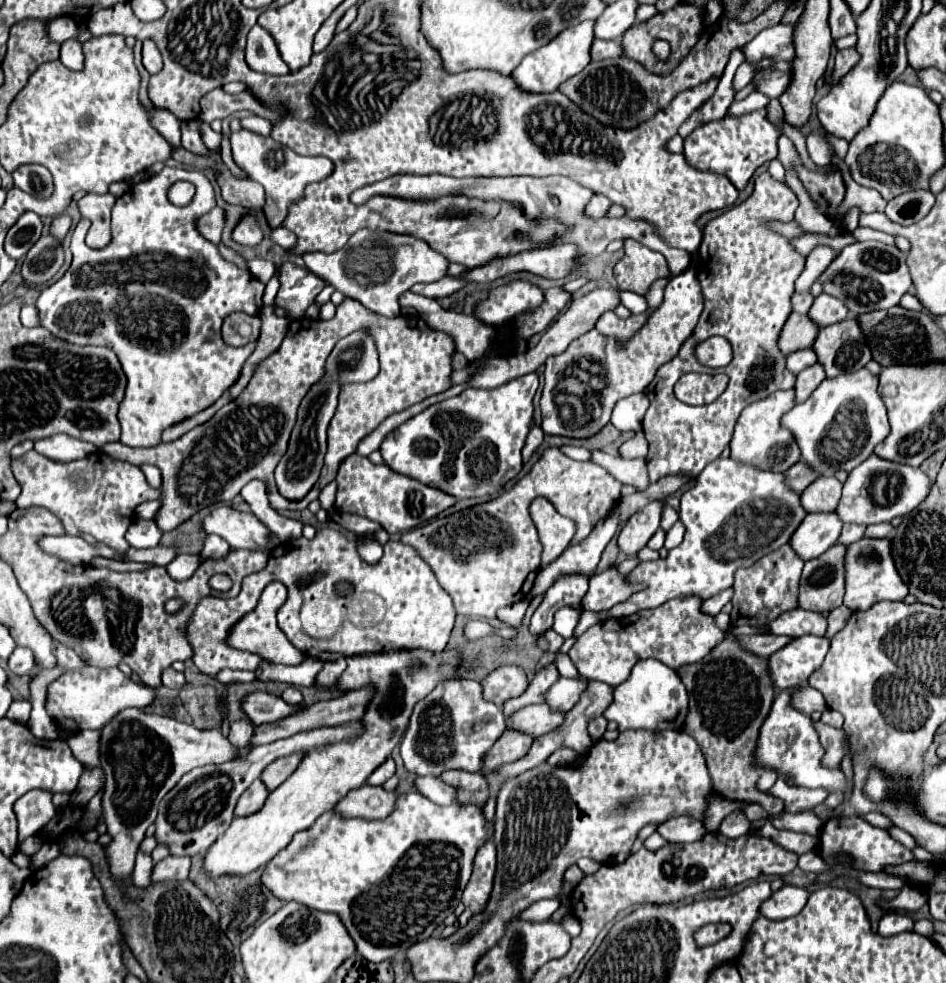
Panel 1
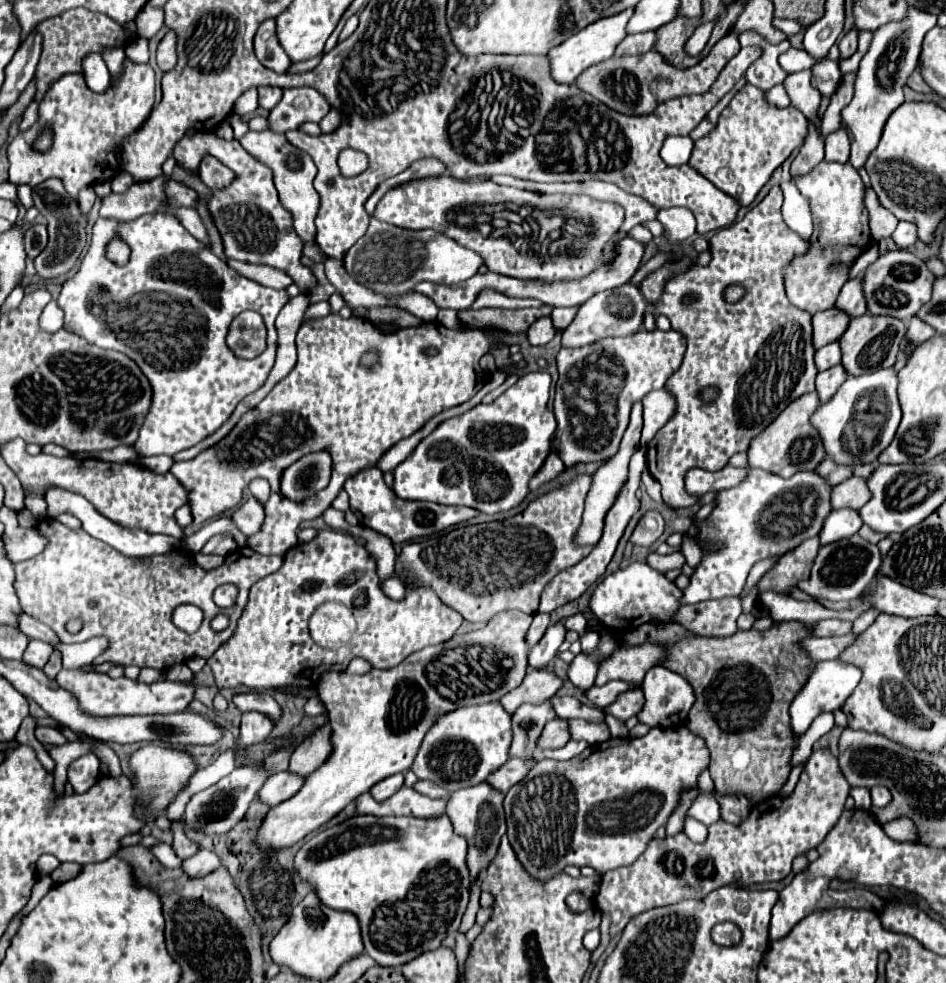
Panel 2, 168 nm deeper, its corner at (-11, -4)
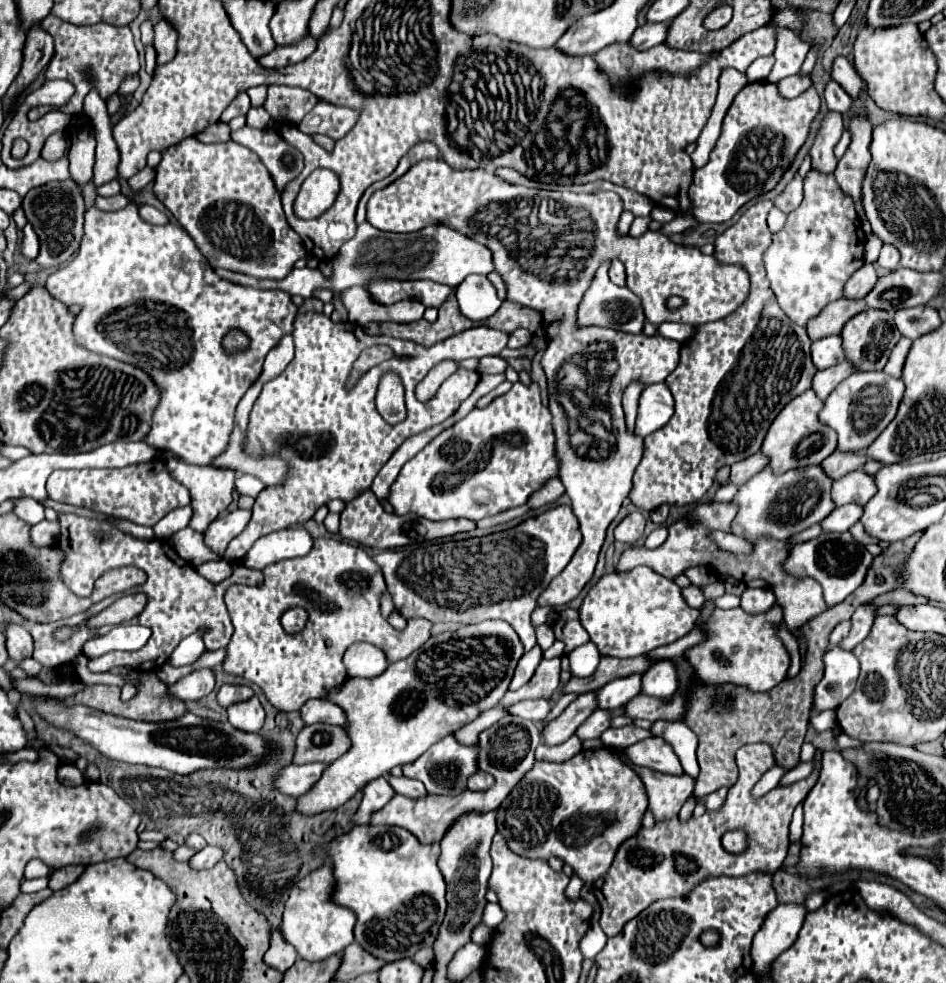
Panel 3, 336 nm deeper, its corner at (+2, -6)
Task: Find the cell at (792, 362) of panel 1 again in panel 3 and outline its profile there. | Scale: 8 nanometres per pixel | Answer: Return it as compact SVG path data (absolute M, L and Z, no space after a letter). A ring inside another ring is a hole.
M831 335L831 337L823 337L819 341L813 341L811 357L813 357L813 363L815 363L817 369L827 369L831 365L837 365L837 363L845 361L843 347L841 347L841 337Z

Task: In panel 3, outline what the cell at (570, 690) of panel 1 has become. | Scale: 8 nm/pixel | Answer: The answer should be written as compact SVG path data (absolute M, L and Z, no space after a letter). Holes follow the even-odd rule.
M629 675L625 679L611 681L595 691L597 705L599 709L617 709L635 695L639 695L639 689L641 689L641 675Z

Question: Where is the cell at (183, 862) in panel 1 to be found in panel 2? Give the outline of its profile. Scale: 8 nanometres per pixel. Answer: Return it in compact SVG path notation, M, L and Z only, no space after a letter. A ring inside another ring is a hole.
M200 849L194 857L186 859L182 867L190 877L204 877L220 867L220 857L214 855L210 849Z

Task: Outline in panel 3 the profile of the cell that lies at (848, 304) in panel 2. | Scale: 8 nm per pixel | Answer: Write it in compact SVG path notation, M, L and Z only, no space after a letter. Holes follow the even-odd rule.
M865 263L861 269L857 269L849 281L843 287L843 297L845 299L863 299L865 293L873 287L873 283L877 281L877 273L873 269L871 263Z

